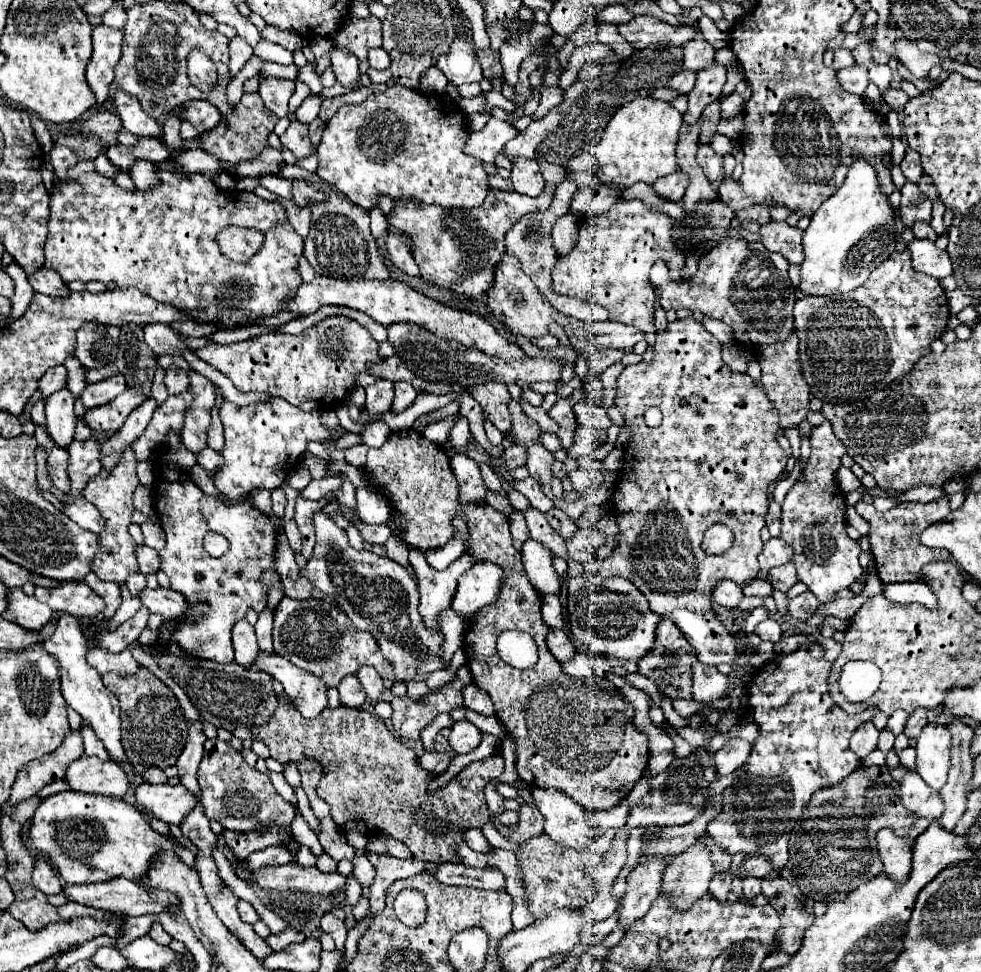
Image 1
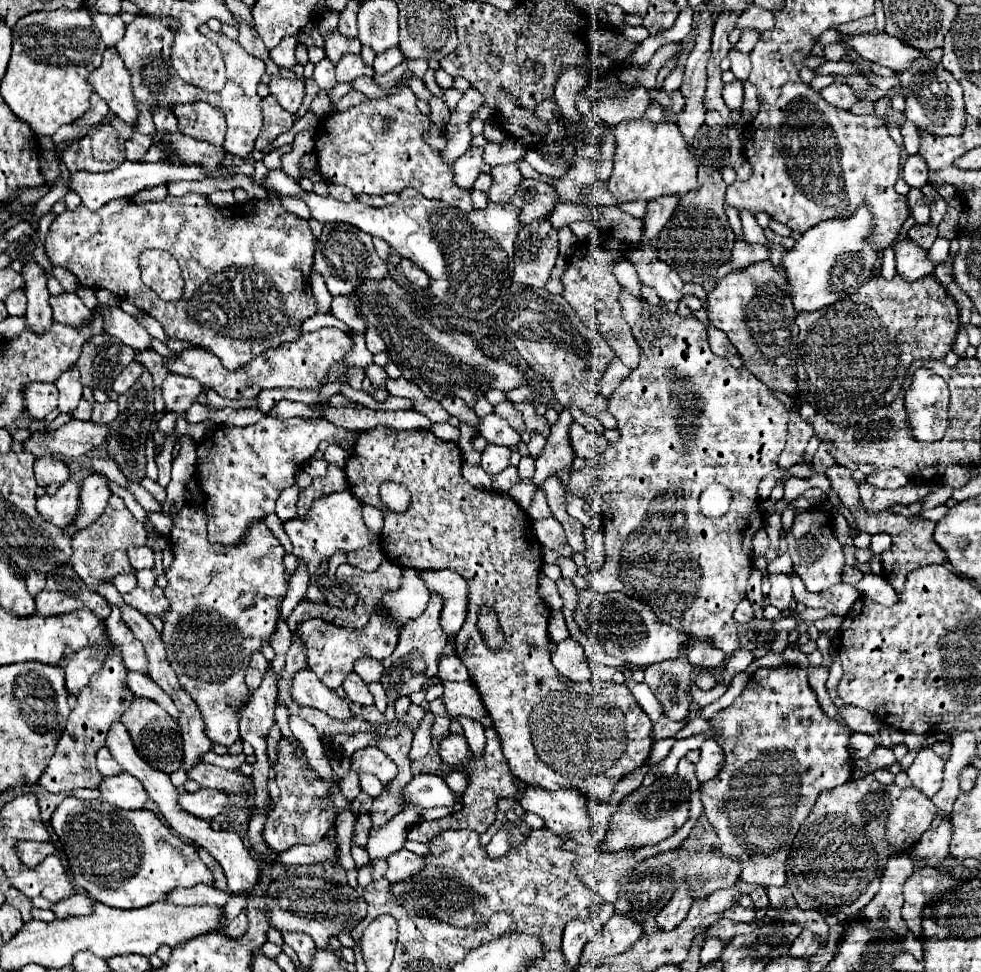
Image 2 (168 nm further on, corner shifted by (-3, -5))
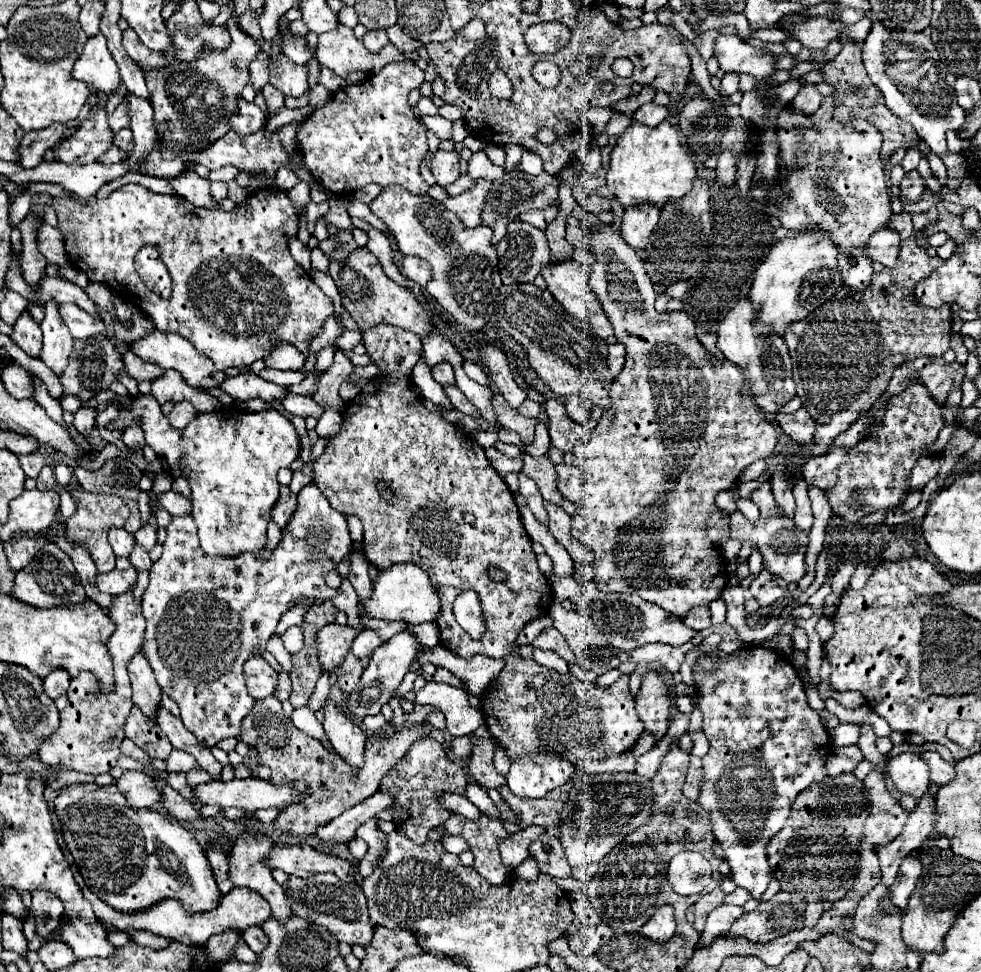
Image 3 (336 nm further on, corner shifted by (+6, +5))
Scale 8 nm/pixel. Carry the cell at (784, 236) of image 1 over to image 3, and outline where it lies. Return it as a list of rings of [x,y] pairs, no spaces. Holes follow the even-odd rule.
[[[678,281],[672,284],[665,294],[667,294],[672,299],[684,300],[686,292],[692,290],[692,285],[687,281]]]

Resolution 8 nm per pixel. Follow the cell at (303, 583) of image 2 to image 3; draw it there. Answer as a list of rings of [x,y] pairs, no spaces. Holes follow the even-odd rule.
[[[272,636],[272,638],[270,638],[266,650],[278,660],[278,664],[284,668],[286,674],[292,672],[292,656],[290,656],[290,652],[284,648],[284,644],[282,644],[282,640],[280,640],[278,636]]]

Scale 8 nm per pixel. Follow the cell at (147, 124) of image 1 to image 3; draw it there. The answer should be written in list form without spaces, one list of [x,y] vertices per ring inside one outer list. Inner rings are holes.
[[[96,34],[86,40],[84,52],[74,62],[72,76],[86,84],[96,86],[102,92],[112,92],[120,86],[120,74],[112,54],[106,48],[106,40],[102,34]]]

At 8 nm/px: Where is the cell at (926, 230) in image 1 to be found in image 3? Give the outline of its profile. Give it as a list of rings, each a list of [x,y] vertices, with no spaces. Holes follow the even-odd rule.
[[[902,212],[902,214],[892,214],[892,220],[888,222],[888,228],[896,230],[900,234],[900,238],[908,238],[914,234],[914,228],[912,228],[912,216]]]

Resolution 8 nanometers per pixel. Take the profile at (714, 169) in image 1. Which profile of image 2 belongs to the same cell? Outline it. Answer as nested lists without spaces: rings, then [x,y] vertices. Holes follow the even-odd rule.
[[[699,166],[699,188],[695,192],[687,192],[685,198],[679,200],[671,220],[659,232],[659,258],[671,264],[683,282],[703,284],[711,278],[707,272],[711,264],[721,266],[731,260],[735,236],[723,208],[725,188],[727,184],[717,168]]]

